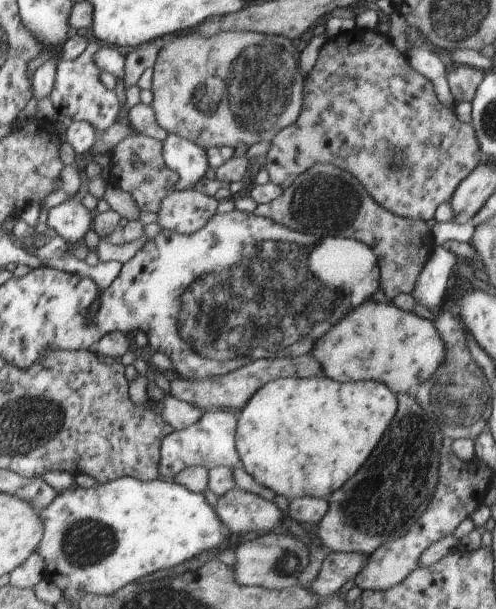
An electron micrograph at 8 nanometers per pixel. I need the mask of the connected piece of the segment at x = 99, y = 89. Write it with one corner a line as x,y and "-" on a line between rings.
89,38
88,45
77,59
67,61
60,59
58,63
57,84
49,95
53,107
58,111
59,118
71,117
73,120
85,121
93,125
95,130
104,132
109,129
119,115
119,99
115,90
107,89
101,82
101,67
95,63
93,55
101,49
102,43

